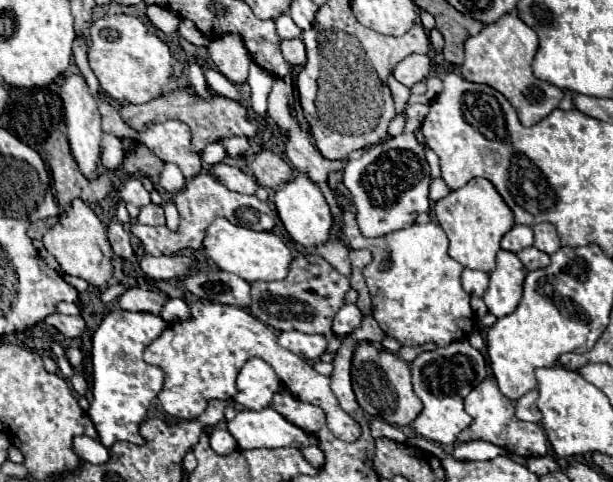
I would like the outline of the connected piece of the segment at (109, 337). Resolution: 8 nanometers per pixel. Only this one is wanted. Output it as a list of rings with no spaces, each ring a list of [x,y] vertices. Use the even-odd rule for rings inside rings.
[[[111,310],[101,320],[99,328],[93,334],[93,402],[87,410],[89,418],[95,424],[99,442],[105,448],[111,448],[115,442],[143,444],[139,434],[139,424],[143,422],[153,398],[163,388],[163,370],[159,366],[145,364],[143,352],[149,342],[153,342],[167,322],[151,312],[127,312]]]

